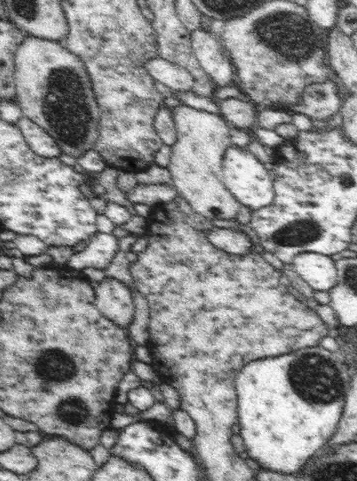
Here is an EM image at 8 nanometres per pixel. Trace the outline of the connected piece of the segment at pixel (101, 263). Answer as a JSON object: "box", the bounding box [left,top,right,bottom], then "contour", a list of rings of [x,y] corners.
{"box":[68,232,119,270],"contour":[[[94,232],[82,251],[71,255],[68,265],[75,270],[85,267],[106,269],[114,254],[119,251],[118,238],[110,233]]]}

